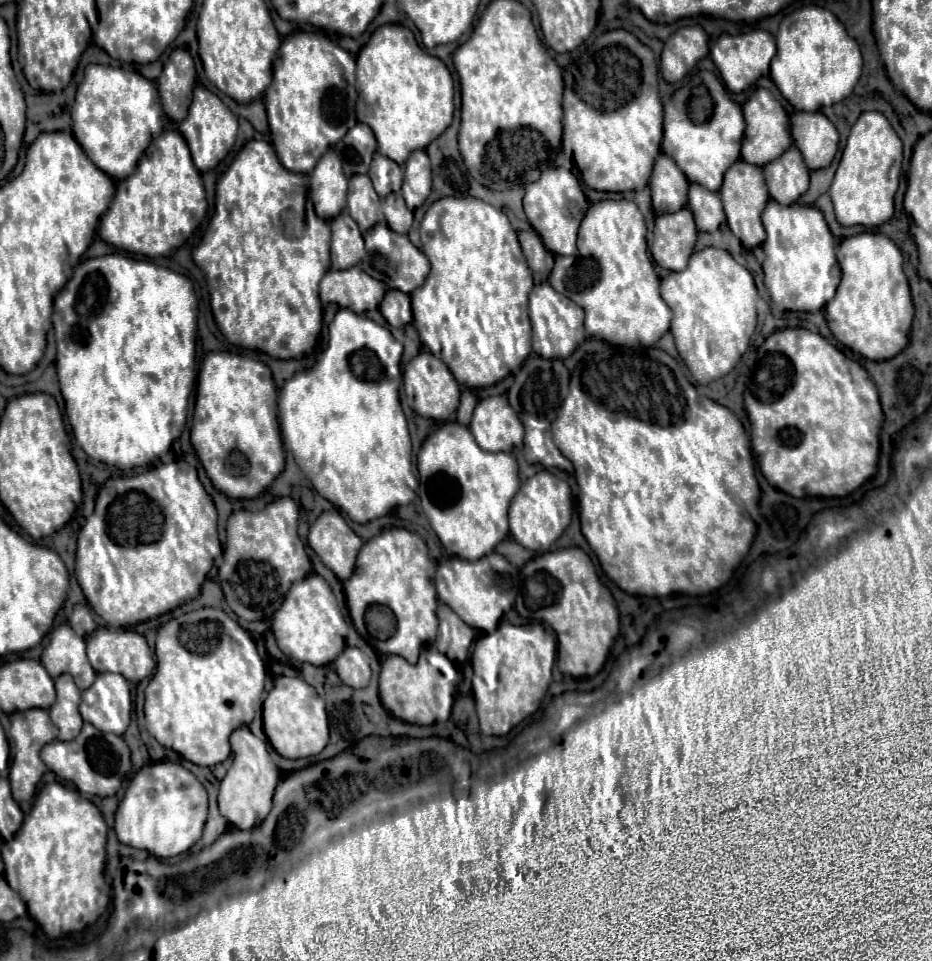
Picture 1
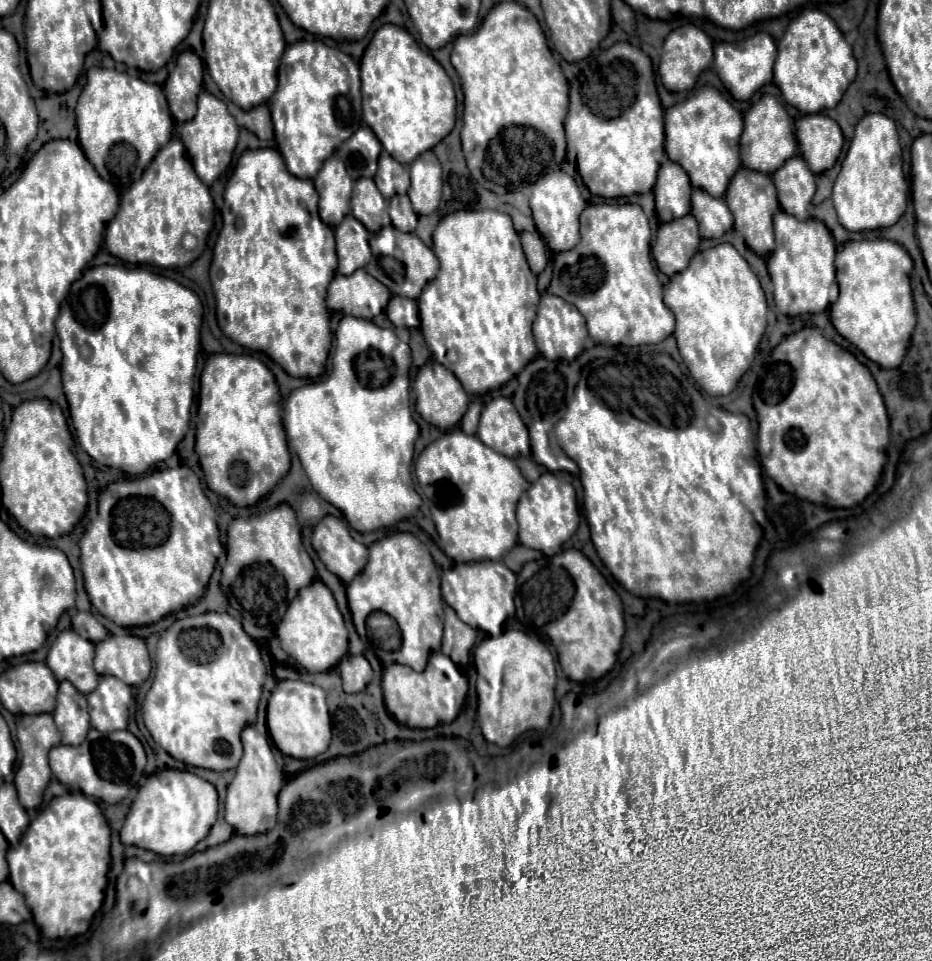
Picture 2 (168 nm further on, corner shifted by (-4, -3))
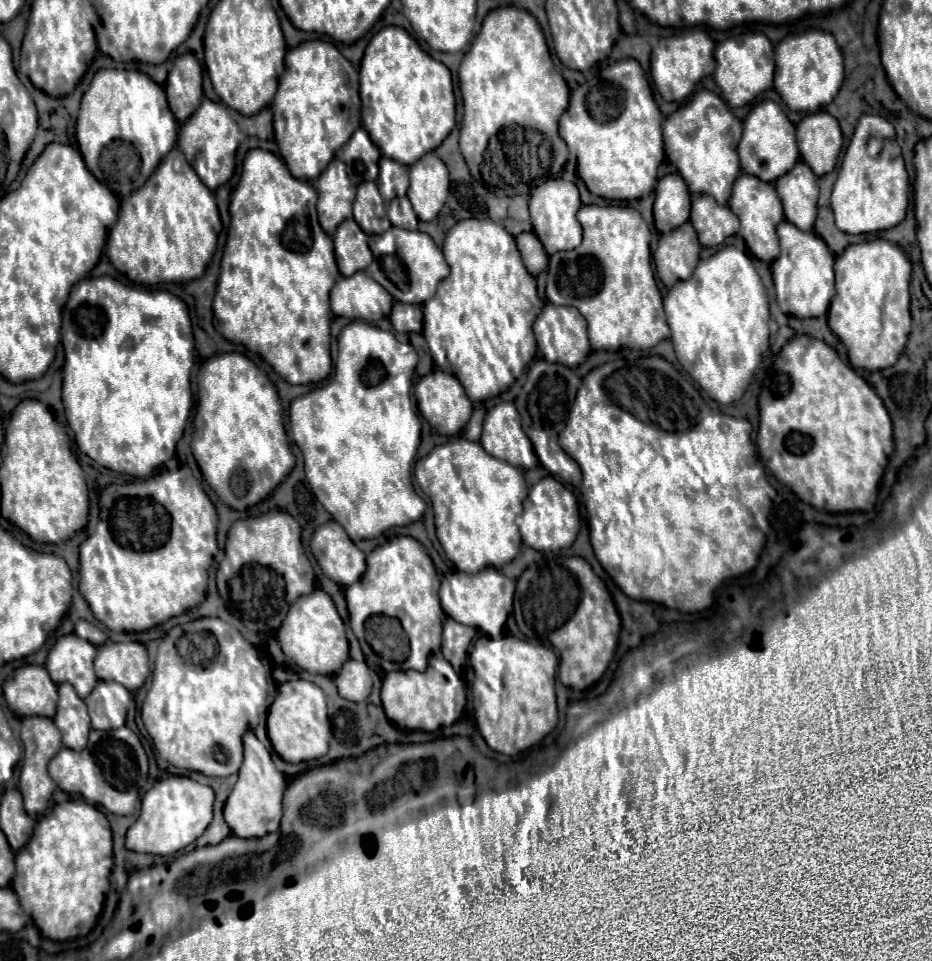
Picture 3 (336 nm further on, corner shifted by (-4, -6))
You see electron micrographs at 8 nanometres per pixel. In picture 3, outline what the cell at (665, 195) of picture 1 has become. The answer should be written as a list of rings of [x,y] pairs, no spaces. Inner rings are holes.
[[[666,174],[656,184],[654,222],[658,232],[670,232],[676,226],[688,222],[690,192],[680,174]]]

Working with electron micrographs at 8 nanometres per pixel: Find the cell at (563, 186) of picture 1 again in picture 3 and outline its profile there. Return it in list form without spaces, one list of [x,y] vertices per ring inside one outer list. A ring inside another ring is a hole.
[[[554,178],[544,182],[544,186],[538,186],[532,190],[530,196],[530,222],[534,226],[536,236],[544,244],[548,254],[564,252],[564,250],[574,250],[582,242],[582,226],[576,218],[578,208],[582,206],[578,188],[562,178]]]

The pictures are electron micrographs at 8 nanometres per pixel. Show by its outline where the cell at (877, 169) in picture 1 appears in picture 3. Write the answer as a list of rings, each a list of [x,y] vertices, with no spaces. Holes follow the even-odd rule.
[[[864,114],[856,124],[852,142],[844,154],[838,180],[832,190],[832,210],[836,226],[846,234],[888,230],[904,220],[906,206],[908,206],[908,174],[904,168],[900,146],[896,144],[894,126],[882,116]],[[872,136],[884,138],[882,152],[874,158],[870,158],[866,152],[866,144]]]

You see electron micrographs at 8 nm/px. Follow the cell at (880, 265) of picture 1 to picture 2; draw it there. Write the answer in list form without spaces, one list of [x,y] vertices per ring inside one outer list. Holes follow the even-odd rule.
[[[888,239],[848,241],[837,252],[834,265],[836,280],[840,285],[840,297],[830,307],[830,319],[836,331],[880,367],[884,369],[898,367],[902,363],[902,357],[906,353],[906,347],[910,343],[910,337],[916,325],[916,311],[914,311],[912,289],[910,289],[910,271],[912,271],[910,255],[902,245]]]

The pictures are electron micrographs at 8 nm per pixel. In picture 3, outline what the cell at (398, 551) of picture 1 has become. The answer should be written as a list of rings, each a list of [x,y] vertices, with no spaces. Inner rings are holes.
[[[396,536],[385,544],[374,548],[368,556],[368,570],[366,574],[352,586],[346,588],[348,612],[350,612],[350,628],[359,640],[365,640],[365,622],[372,614],[386,614],[394,616],[402,622],[404,632],[412,640],[410,656],[402,664],[388,664],[382,666],[386,672],[390,670],[418,670],[424,672],[428,666],[428,656],[440,648],[440,634],[442,634],[442,618],[444,610],[440,606],[438,588],[440,578],[436,568],[426,554],[426,548],[410,538],[410,536]]]

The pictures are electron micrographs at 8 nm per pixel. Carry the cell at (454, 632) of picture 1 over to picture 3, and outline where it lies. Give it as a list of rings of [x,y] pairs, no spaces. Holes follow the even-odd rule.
[[[452,618],[444,620],[444,632],[442,632],[442,652],[444,658],[454,666],[456,672],[462,670],[462,664],[466,662],[466,650],[474,638],[476,630],[464,624],[458,624]]]

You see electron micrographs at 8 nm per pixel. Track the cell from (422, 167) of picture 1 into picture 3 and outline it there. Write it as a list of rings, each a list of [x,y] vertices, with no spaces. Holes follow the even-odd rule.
[[[434,152],[424,154],[410,168],[408,198],[420,220],[428,222],[428,220],[436,218],[436,214],[440,212],[440,208],[446,202],[449,190],[448,168]]]

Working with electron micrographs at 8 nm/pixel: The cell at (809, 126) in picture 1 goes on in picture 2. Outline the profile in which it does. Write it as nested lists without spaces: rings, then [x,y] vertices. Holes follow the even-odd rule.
[[[804,115],[796,121],[800,155],[814,173],[830,169],[842,151],[842,131],[828,115]]]

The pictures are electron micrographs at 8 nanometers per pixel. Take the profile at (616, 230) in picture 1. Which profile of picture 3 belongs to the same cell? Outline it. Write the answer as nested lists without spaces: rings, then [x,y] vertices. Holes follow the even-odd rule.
[[[582,206],[578,220],[584,228],[582,244],[572,252],[550,256],[546,296],[558,306],[576,306],[588,320],[588,338],[593,350],[646,350],[660,344],[670,335],[666,314],[662,310],[662,296],[656,286],[650,251],[651,230],[642,214],[630,206]]]

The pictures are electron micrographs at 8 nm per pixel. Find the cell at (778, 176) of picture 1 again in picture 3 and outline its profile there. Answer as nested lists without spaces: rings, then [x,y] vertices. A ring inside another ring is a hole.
[[[800,160],[788,174],[780,176],[774,186],[784,206],[786,220],[804,232],[810,232],[814,228],[818,202],[816,174],[812,174],[810,166]]]

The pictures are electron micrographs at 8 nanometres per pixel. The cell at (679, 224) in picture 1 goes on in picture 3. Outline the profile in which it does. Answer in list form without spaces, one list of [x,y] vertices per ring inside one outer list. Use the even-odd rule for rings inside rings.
[[[690,222],[678,226],[676,230],[662,234],[658,248],[654,252],[656,274],[666,288],[674,286],[678,280],[690,278],[700,256],[700,242],[696,230]]]

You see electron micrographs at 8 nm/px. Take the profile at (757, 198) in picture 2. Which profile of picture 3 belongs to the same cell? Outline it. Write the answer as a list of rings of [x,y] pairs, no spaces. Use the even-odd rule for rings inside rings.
[[[740,174],[738,180],[734,182],[734,190],[732,190],[732,198],[730,198],[728,206],[740,218],[740,232],[738,234],[744,238],[748,250],[766,264],[770,264],[774,258],[778,258],[780,250],[778,250],[776,226],[784,220],[784,214],[782,214],[780,198],[774,190],[774,184],[764,182],[756,176],[750,176],[750,174]]]

